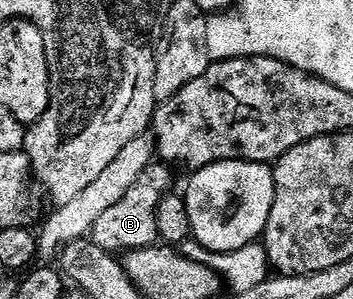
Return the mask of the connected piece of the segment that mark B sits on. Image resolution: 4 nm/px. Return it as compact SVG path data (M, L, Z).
M151 165L144 173L140 173L136 185L132 185L132 189L128 189L115 204L105 209L97 218L88 236L90 242L100 245L100 249L111 253L125 253L155 246L160 239L158 203L162 200L162 196L171 190L170 171L171 168L166 165Z

